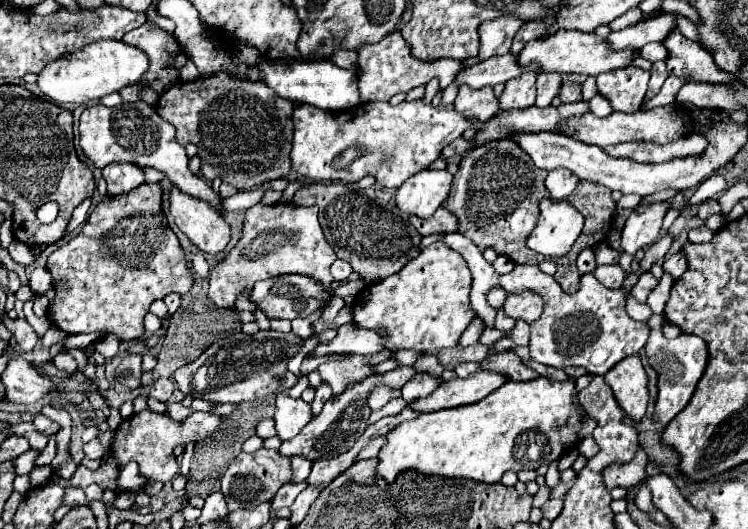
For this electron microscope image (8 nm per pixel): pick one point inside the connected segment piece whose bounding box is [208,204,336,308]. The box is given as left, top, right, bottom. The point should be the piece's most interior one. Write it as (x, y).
(280, 239)

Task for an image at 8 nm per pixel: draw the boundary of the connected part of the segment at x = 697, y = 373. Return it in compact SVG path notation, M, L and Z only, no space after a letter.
M654 314L650 320L650 338L646 342L646 352L650 358L650 364L656 368L658 372L658 400L656 400L656 412L654 416L658 418L658 422L662 426L666 426L692 398L698 380L704 376L706 366L708 366L708 346L702 338L698 336L690 336L690 334L680 334L674 340L666 340L662 334L662 316Z

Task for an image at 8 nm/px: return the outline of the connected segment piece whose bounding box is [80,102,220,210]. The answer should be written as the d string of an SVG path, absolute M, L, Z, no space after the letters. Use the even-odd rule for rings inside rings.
M124 102L120 108L108 108L102 104L94 104L86 108L80 116L80 146L96 164L96 168L104 168L110 162L132 162L138 166L150 166L166 174L166 178L176 184L182 192L202 198L210 202L216 210L220 210L220 196L212 190L212 186L190 172L184 148L174 138L174 126L164 122L154 108L144 102Z

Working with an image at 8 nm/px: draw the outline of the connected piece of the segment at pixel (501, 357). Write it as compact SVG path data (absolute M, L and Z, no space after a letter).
M504 350L504 352L498 352L498 354L492 354L488 356L484 362L480 362L484 370L490 370L490 372L498 372L510 380L534 380L538 378L540 374L528 366L522 364L522 360L514 354L514 350Z

